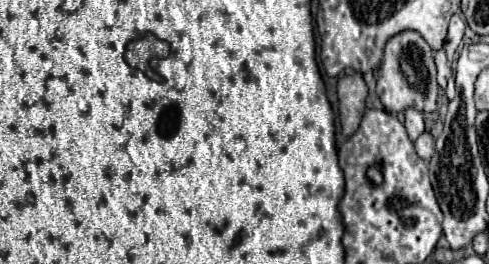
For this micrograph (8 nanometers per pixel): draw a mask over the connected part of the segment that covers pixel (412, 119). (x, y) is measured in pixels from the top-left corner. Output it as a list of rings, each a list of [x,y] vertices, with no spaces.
[[[413,107],[405,109],[405,127],[407,127],[409,137],[415,141],[415,139],[425,131],[425,125],[423,125],[423,113],[419,113],[419,111],[413,109]]]

